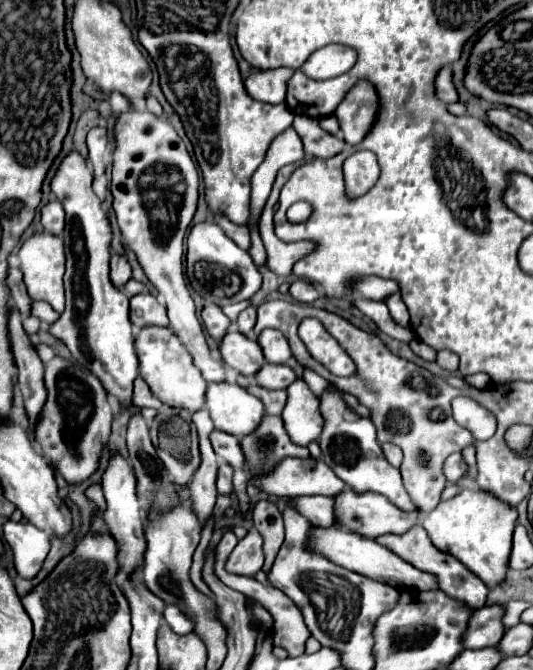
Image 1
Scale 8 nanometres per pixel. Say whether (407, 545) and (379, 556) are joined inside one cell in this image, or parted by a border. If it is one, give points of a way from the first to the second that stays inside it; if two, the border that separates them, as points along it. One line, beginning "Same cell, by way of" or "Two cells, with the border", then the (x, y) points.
Two cells, with the border (376, 540), (380, 545), (396, 553), (398, 557), (407, 561), (416, 569), (432, 574), (436, 578), (437, 588)

